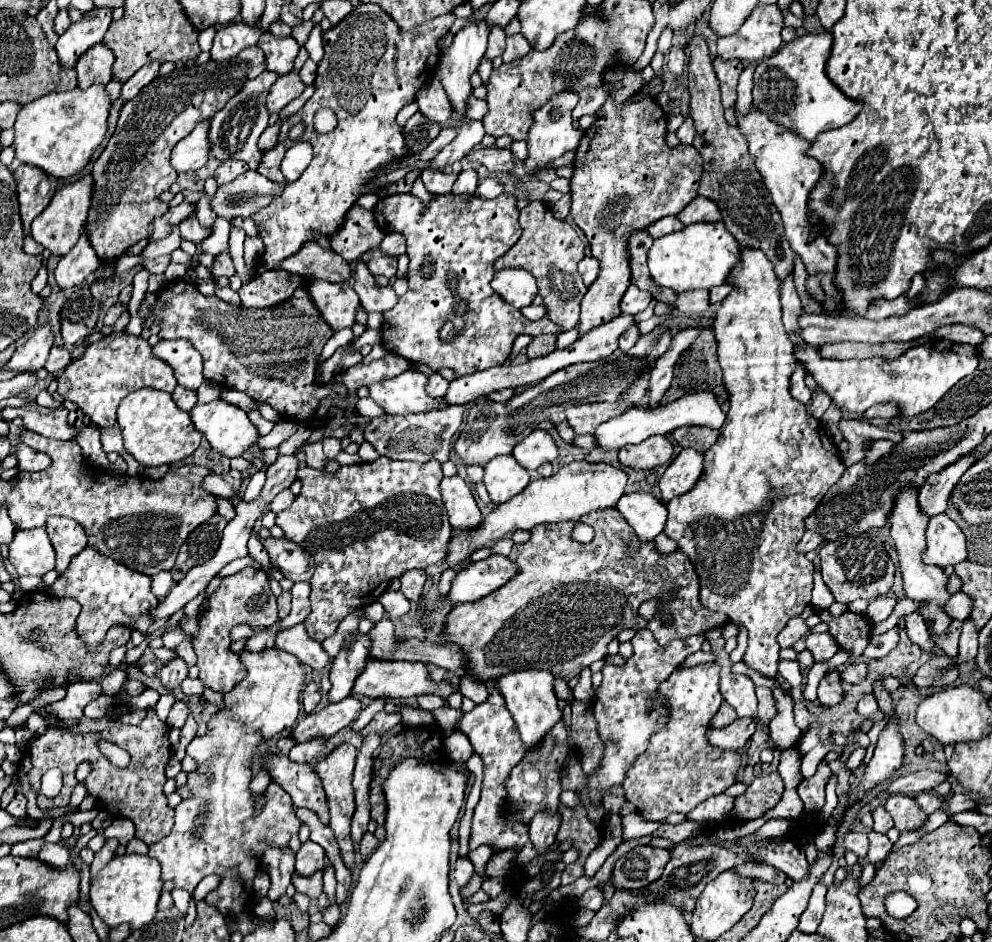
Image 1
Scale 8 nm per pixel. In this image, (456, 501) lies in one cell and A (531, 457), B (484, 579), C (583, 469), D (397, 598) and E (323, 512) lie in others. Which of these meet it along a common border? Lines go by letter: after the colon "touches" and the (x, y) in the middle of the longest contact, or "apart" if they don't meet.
A: apart
B: apart
C: touches (468, 530)
D: apart
E: touches (444, 505)

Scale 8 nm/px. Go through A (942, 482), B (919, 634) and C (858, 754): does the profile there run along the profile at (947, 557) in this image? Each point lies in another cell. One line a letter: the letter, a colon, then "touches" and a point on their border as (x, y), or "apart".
A: touches (936, 514)
B: apart
C: apart

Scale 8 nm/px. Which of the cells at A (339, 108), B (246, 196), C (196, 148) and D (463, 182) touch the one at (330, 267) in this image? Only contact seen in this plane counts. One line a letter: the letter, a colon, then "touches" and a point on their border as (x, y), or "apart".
A: touches (296, 252)
B: apart
C: apart
D: apart

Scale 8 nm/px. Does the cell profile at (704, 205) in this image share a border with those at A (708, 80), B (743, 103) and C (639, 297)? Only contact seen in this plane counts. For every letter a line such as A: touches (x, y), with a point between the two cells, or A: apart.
A: touches (715, 204)
B: apart
C: apart

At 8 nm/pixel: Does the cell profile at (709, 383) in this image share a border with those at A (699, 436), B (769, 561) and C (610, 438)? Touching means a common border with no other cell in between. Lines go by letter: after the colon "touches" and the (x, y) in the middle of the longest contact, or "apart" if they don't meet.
A: apart
B: touches (721, 368)
C: touches (698, 390)

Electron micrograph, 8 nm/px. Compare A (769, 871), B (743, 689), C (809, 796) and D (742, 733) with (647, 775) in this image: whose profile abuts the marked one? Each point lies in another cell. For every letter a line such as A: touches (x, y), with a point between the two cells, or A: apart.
A: apart
B: touches (719, 688)
C: apart
D: touches (718, 746)

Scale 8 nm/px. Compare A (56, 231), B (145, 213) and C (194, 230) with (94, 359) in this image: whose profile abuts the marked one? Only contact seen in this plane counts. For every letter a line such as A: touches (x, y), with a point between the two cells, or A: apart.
A: apart
B: apart
C: apart

